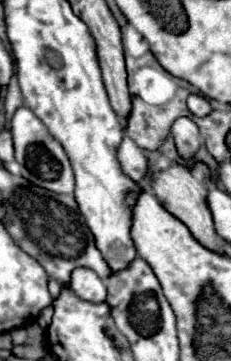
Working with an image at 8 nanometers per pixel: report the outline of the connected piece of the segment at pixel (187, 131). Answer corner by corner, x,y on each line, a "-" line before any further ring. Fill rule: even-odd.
178,118
174,120
172,124
172,136
176,140
176,148
180,152
182,158
190,158
196,154
196,150
200,148
202,144
202,138
200,138
200,130
196,126
196,122
192,118

